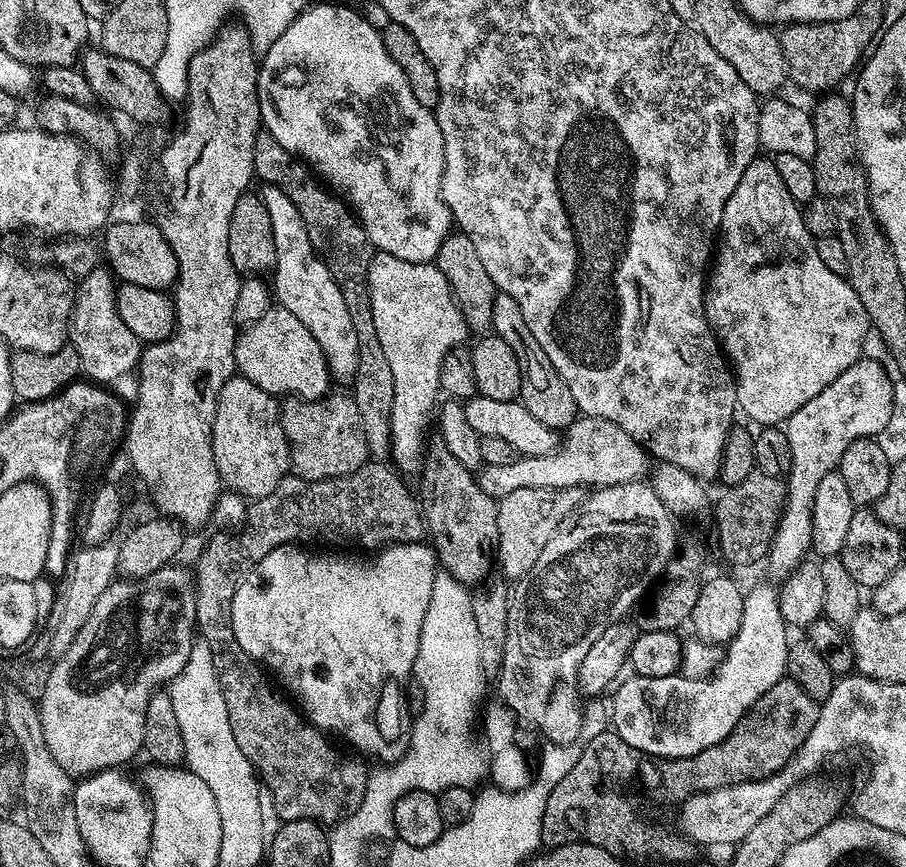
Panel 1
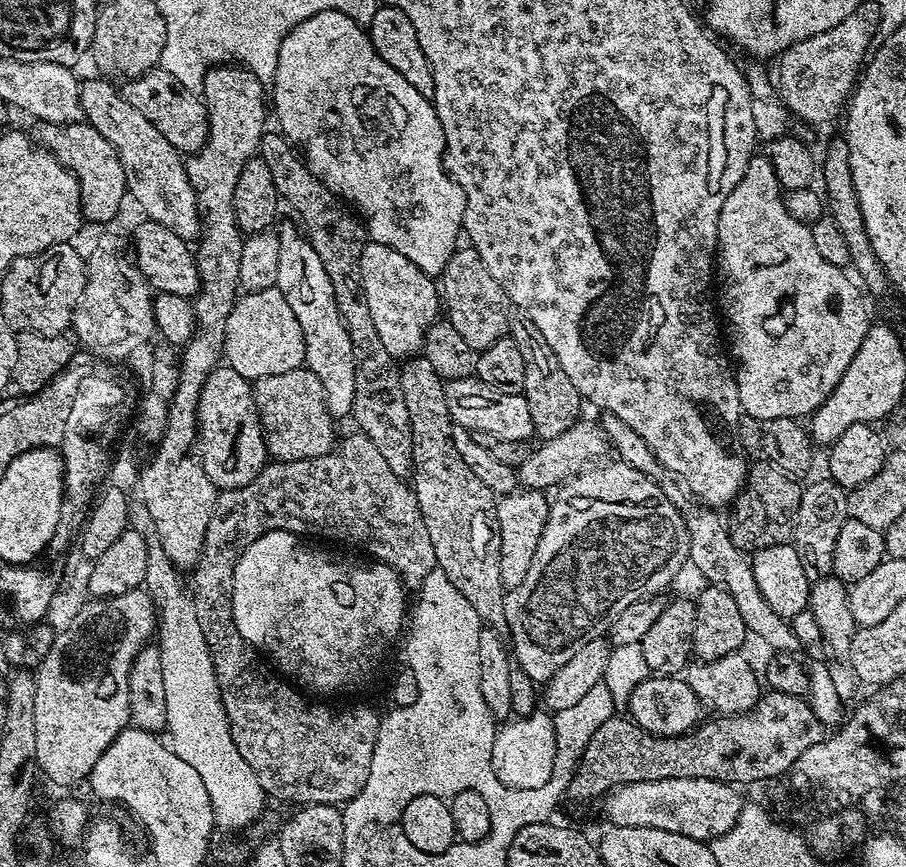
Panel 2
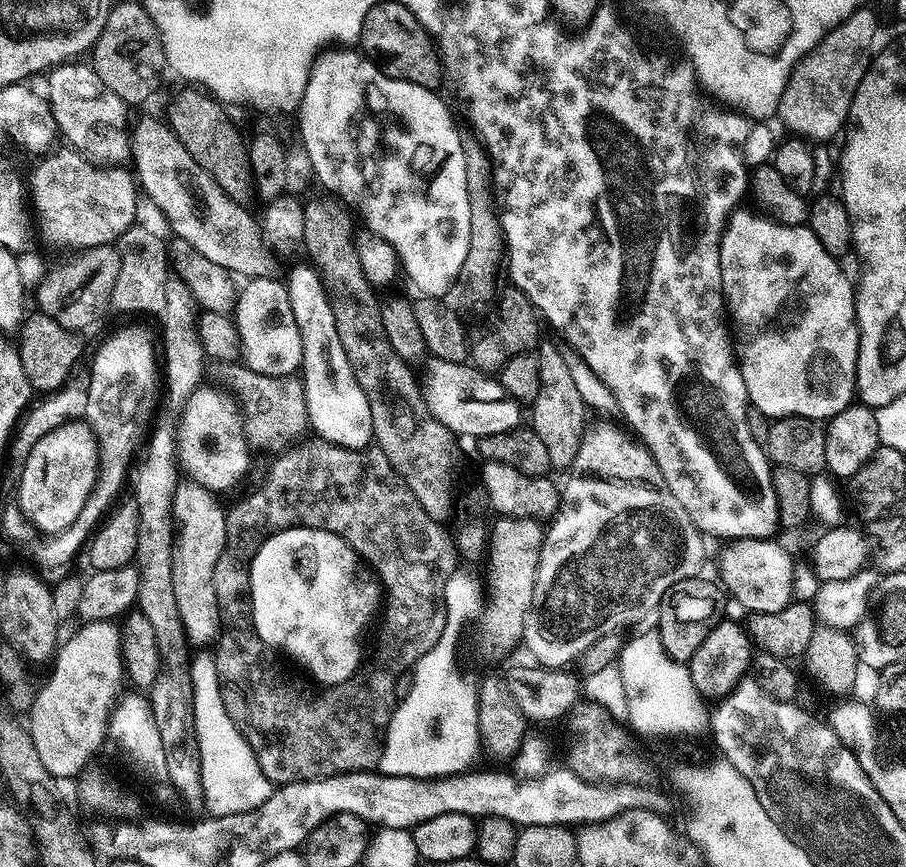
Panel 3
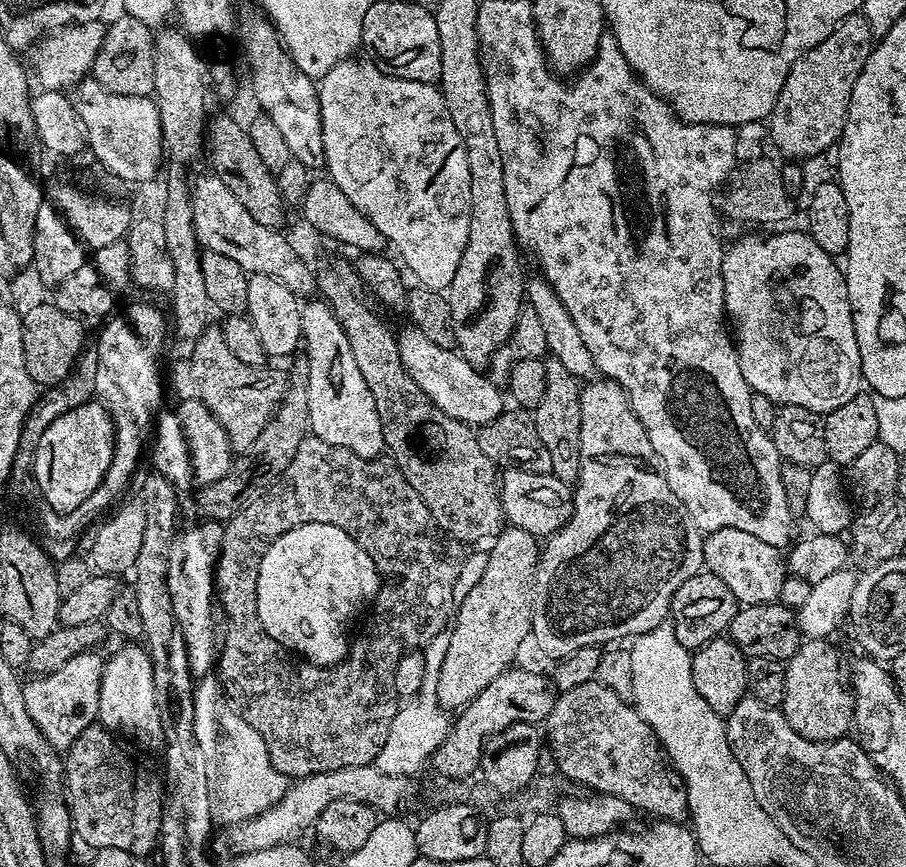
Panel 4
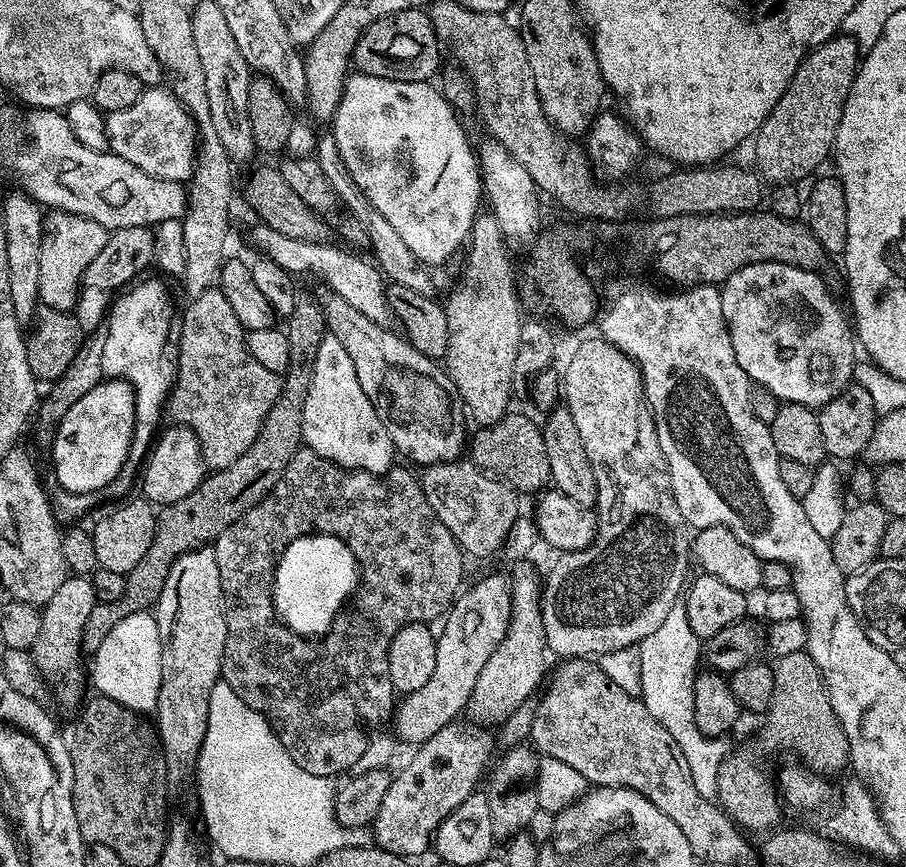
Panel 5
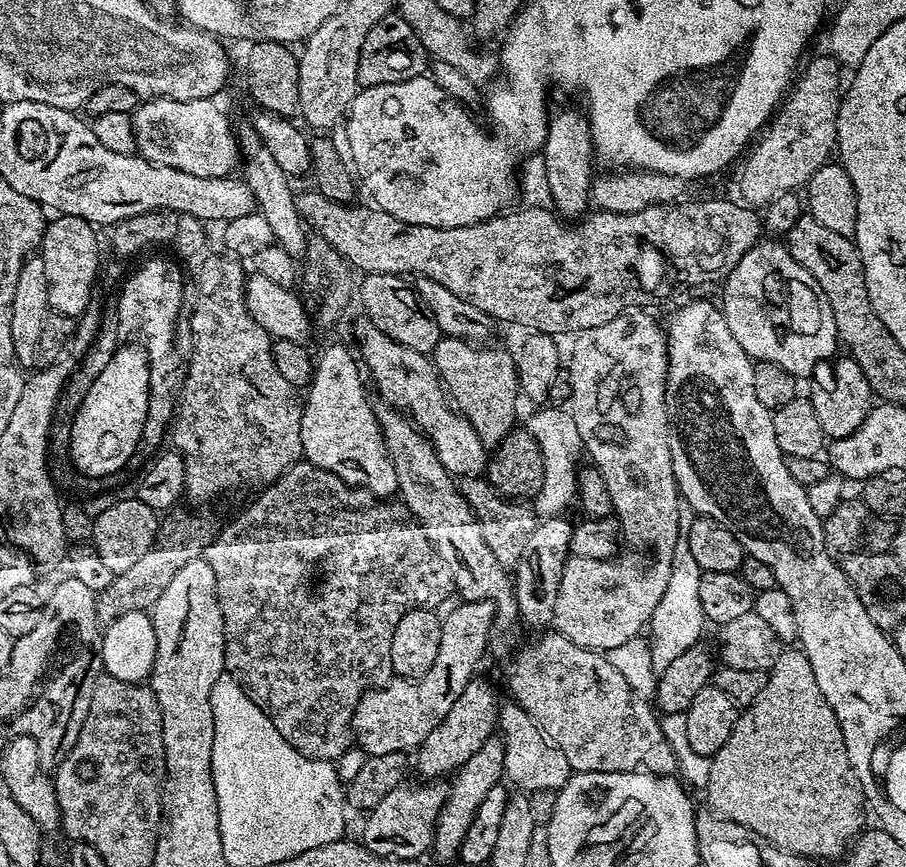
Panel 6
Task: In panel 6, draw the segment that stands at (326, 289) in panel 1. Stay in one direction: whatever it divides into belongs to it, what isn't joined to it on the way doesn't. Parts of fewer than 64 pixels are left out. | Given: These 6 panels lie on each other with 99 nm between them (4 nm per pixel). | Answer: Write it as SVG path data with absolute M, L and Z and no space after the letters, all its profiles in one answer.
M332 344L315 361L312 383L306 389L308 400L306 396L303 401L300 427L303 459L322 470L330 470L330 474L356 488L392 498L398 492L398 474L394 474L394 462L384 445L377 409L372 409L368 401L361 365L353 353L352 356L342 345Z

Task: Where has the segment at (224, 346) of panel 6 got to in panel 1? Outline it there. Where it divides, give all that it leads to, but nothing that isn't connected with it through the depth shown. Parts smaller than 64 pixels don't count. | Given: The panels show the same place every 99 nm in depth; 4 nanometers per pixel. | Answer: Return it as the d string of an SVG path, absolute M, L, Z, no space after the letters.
M332 394L323 400L285 399L280 421L288 439L288 449L292 451L291 475L301 476L303 480L332 480L335 476L349 476L369 463L362 414L358 414L358 406L351 395Z

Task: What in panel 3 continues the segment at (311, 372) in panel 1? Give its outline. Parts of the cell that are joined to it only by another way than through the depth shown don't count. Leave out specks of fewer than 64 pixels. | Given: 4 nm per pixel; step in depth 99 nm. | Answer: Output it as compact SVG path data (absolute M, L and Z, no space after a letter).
M271 275L257 276L249 279L248 284L239 289L234 309L234 323L236 333L240 335L240 348L242 349L243 367L249 372L266 374L267 376L291 376L304 363L304 350L302 334L298 322L294 318L294 310L290 306L290 294L287 283L283 279L272 280Z

